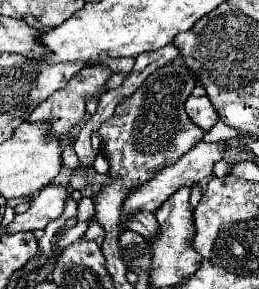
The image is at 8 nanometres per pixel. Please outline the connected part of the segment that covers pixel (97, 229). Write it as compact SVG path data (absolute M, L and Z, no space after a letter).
M92 217L92 219L88 221L86 233L84 233L80 239L88 239L88 241L94 241L94 243L102 245L102 241L104 241L104 227L100 227L100 223Z

